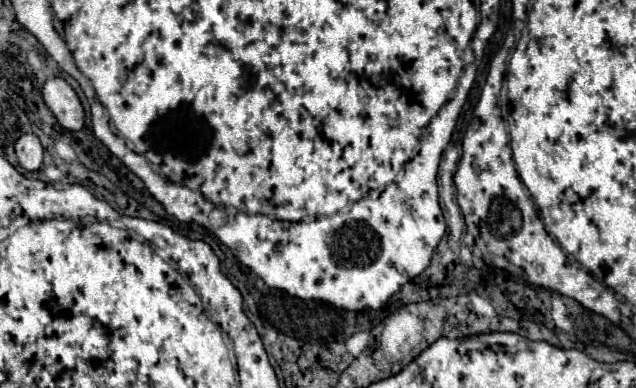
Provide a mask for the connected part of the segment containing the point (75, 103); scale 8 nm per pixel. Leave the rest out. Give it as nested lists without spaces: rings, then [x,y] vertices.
[[[48,78],[42,88],[42,98],[60,126],[64,126],[66,130],[74,132],[84,126],[84,108],[80,104],[80,98],[64,78]]]

